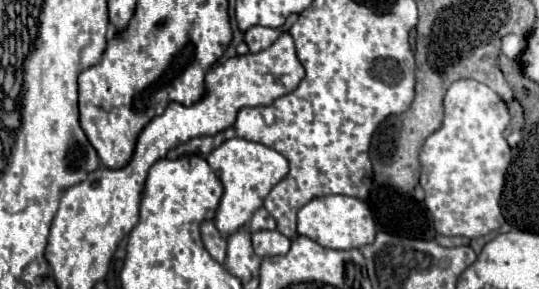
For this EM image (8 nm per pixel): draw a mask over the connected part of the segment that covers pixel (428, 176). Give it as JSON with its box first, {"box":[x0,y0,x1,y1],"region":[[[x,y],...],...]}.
{"box":[421,80,511,238],"region":[[[457,80],[449,86],[443,98],[445,118],[439,130],[435,130],[423,144],[421,162],[421,186],[425,190],[425,206],[431,212],[433,226],[437,234],[445,236],[467,236],[477,238],[497,230],[505,218],[501,214],[501,192],[505,184],[505,174],[511,164],[511,148],[503,136],[505,128],[511,124],[511,114],[489,86],[475,80]]]}

